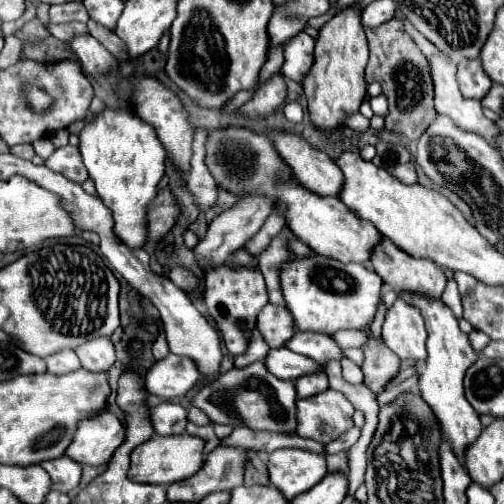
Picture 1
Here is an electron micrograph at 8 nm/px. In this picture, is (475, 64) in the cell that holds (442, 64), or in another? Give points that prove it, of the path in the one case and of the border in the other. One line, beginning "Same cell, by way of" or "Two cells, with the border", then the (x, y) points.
Two cells, with the border (457, 61), (458, 71), (456, 72), (456, 78), (460, 90), (462, 91), (462, 94), (469, 99), (481, 100)

